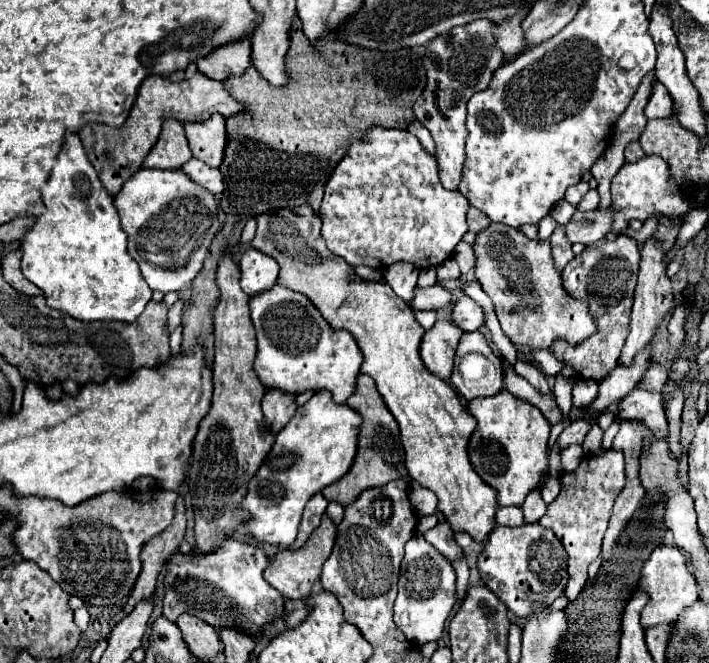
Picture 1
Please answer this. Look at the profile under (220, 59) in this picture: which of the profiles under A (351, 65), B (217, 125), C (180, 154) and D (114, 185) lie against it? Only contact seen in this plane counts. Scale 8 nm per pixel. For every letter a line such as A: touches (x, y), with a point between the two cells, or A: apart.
A: touches (237, 74)
B: apart
C: apart
D: touches (210, 77)

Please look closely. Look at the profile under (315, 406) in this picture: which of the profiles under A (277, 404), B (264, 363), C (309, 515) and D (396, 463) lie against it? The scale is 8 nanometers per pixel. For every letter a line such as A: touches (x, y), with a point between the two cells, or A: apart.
A: touches (288, 421)
B: touches (331, 394)
C: touches (301, 517)
D: touches (356, 445)

